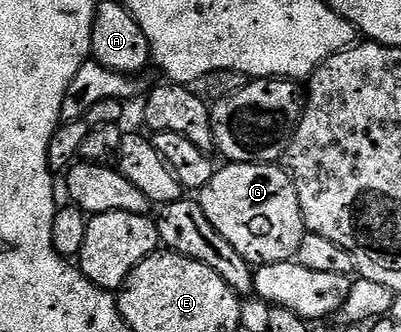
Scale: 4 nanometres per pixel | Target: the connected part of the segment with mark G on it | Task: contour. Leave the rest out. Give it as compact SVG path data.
M228 163L221 166L210 177L210 185L198 192L198 201L202 205L202 213L206 213L210 225L246 257L253 265L265 263L287 263L295 260L298 249L302 245L306 228L302 217L302 205L298 205L298 193L291 174L283 166L275 163Z

